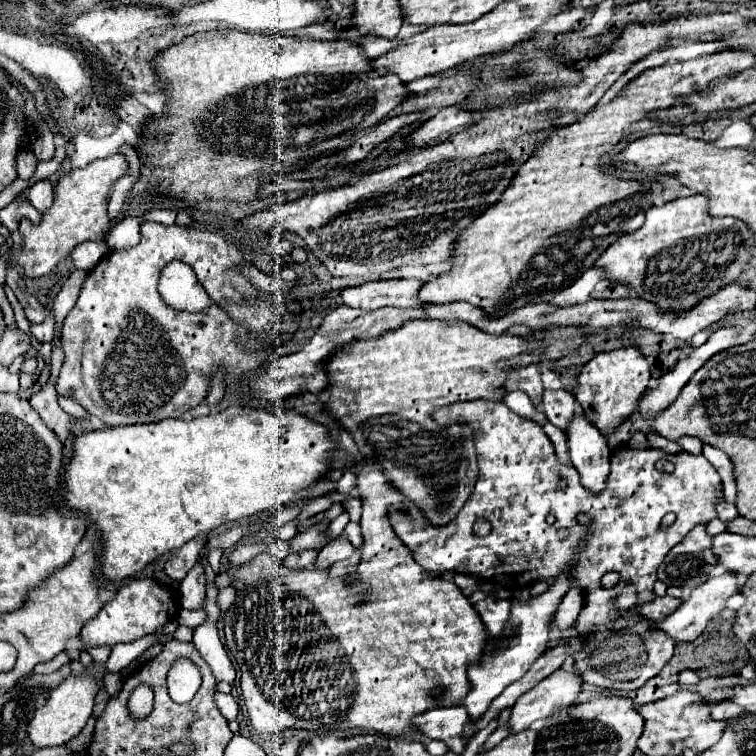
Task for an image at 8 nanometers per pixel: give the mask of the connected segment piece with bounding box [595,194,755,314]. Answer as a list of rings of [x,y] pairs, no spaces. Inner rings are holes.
[[[695,194],[695,196],[667,202],[663,206],[649,208],[645,224],[637,232],[625,234],[619,240],[615,240],[599,256],[599,260],[595,264],[605,268],[609,280],[633,284],[639,298],[653,302],[661,310],[667,310],[673,314],[691,312],[695,308],[695,304],[699,304],[703,298],[717,294],[721,288],[725,288],[737,280],[737,276],[745,270],[747,262],[751,260],[747,248],[755,246],[755,240],[753,240],[755,234],[749,230],[749,226],[743,220],[709,216],[707,206],[709,206],[709,202],[705,200],[705,196]]]

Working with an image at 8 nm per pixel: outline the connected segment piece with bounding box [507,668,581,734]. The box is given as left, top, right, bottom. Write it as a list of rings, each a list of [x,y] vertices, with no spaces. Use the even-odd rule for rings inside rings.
[[[557,670],[553,676],[541,680],[535,688],[525,692],[515,706],[511,706],[509,716],[509,734],[527,730],[535,720],[557,714],[559,710],[571,706],[581,690],[581,678],[577,672]]]

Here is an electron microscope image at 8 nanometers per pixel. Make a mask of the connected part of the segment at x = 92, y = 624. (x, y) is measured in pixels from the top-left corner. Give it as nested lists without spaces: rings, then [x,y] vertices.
[[[151,578],[143,580],[131,580],[129,584],[121,586],[111,602],[107,602],[99,614],[85,622],[81,630],[83,648],[89,646],[115,646],[119,642],[133,642],[137,638],[143,638],[145,634],[153,634],[165,628],[167,622],[171,622],[179,614],[179,594],[173,592],[169,586],[155,584]]]

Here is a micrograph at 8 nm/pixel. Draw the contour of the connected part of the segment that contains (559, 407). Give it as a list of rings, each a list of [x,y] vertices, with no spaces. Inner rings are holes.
[[[545,390],[543,392],[543,412],[551,424],[565,430],[571,416],[575,414],[577,400],[569,390]]]

